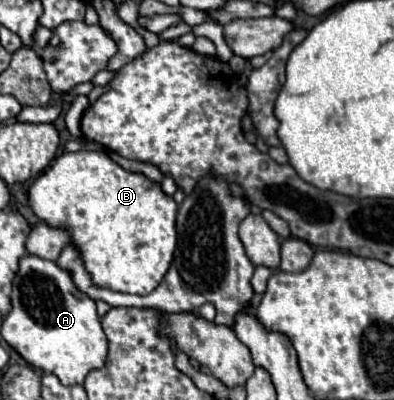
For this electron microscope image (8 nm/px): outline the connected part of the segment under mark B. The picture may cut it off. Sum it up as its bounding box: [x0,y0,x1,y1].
[29,150,177,294]

